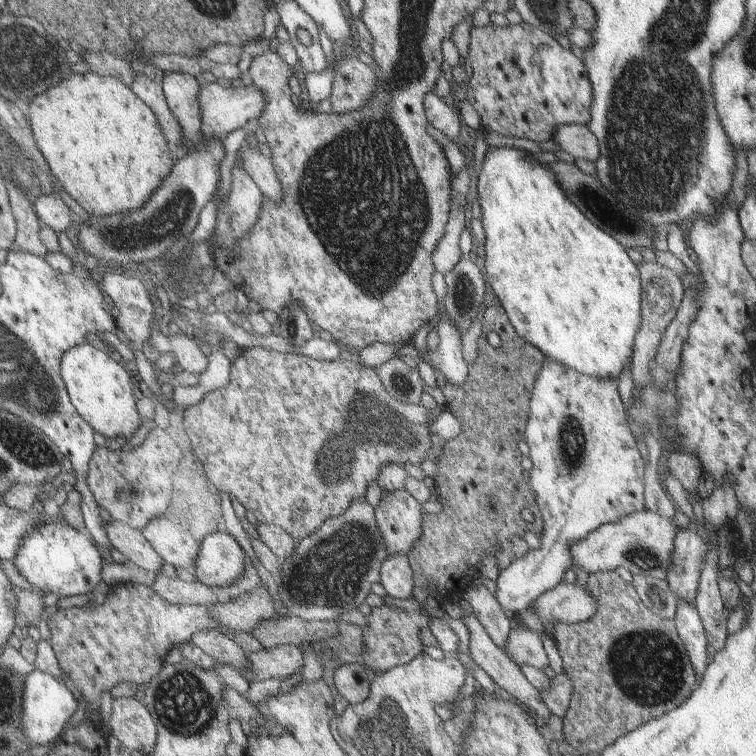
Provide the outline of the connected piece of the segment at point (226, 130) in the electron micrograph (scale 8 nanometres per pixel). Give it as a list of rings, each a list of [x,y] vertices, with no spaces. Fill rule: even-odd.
[[[200,78],[200,112],[202,116],[202,132],[205,137],[214,135],[225,140],[231,132],[243,128],[247,120],[258,118],[266,105],[264,93],[253,83],[244,87],[242,83],[231,84],[230,86],[219,86],[217,83],[207,83]]]

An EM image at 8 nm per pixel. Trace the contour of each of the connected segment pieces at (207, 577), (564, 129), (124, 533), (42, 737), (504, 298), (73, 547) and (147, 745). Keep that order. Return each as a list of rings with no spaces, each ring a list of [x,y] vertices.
[[[219,529],[219,532],[205,536],[200,544],[194,570],[196,580],[213,589],[234,583],[246,569],[245,558],[245,546],[239,546],[228,532]]]
[[[568,124],[555,127],[549,139],[574,159],[584,158],[595,162],[599,158],[600,147],[597,139],[585,125]]]
[[[115,519],[104,525],[111,544],[126,560],[155,573],[165,563],[162,556],[139,529]]]
[[[37,668],[24,678],[24,693],[22,696],[22,732],[26,739],[35,747],[53,744],[67,726],[67,722],[79,710],[76,696],[68,686],[59,678],[43,672]]]
[[[499,148],[498,150],[486,150],[485,157],[481,162],[480,169],[476,176],[476,189],[479,198],[481,210],[481,224],[484,230],[483,240],[483,262],[485,268],[485,280],[491,286],[491,290],[497,296],[500,307],[505,311],[509,324],[513,327],[514,332],[525,342],[530,344],[530,349],[537,350],[543,357],[558,362],[562,367],[580,372],[594,379],[616,379],[623,370],[625,365],[631,361],[632,352],[635,344],[637,332],[641,328],[640,303],[641,292],[640,274],[637,274],[635,264],[627,258],[621,245],[614,239],[593,226],[569,200],[563,196],[559,186],[555,184],[552,172],[544,167],[544,164],[538,163],[525,156],[522,149]]]
[[[51,521],[37,523],[20,544],[13,562],[19,572],[41,594],[57,594],[61,598],[91,595],[95,586],[101,582],[101,552],[87,532],[73,528],[69,523]]]
[[[116,698],[112,703],[112,733],[129,749],[152,755],[158,741],[158,726],[139,698]]]

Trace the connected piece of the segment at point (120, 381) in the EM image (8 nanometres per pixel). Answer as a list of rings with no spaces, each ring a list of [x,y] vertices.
[[[83,343],[69,349],[62,360],[62,376],[69,396],[77,410],[93,428],[106,438],[126,436],[129,440],[131,434],[141,426],[139,410],[137,410],[137,383],[131,378],[123,362],[115,358],[111,360],[105,350],[97,348],[91,343]]]

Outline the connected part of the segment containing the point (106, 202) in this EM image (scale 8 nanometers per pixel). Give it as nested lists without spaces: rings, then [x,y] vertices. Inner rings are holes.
[[[73,73],[24,105],[38,150],[47,160],[53,180],[89,214],[123,215],[140,209],[172,174],[177,160],[153,109],[122,80],[97,73]]]

